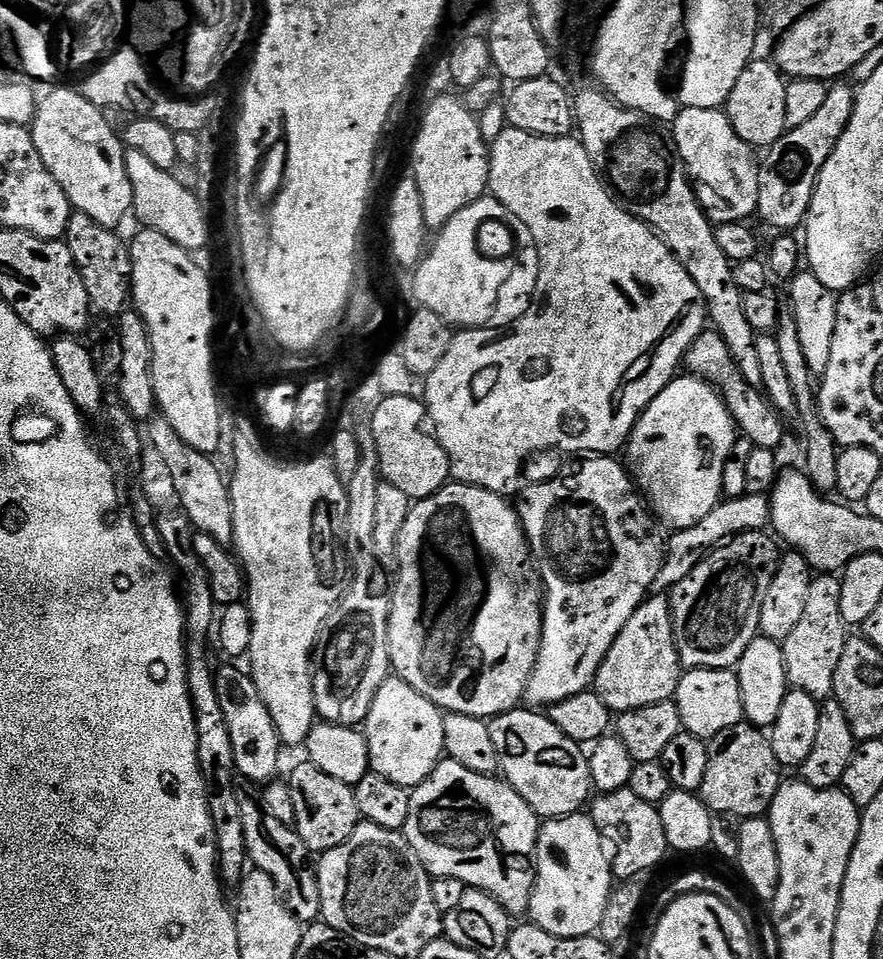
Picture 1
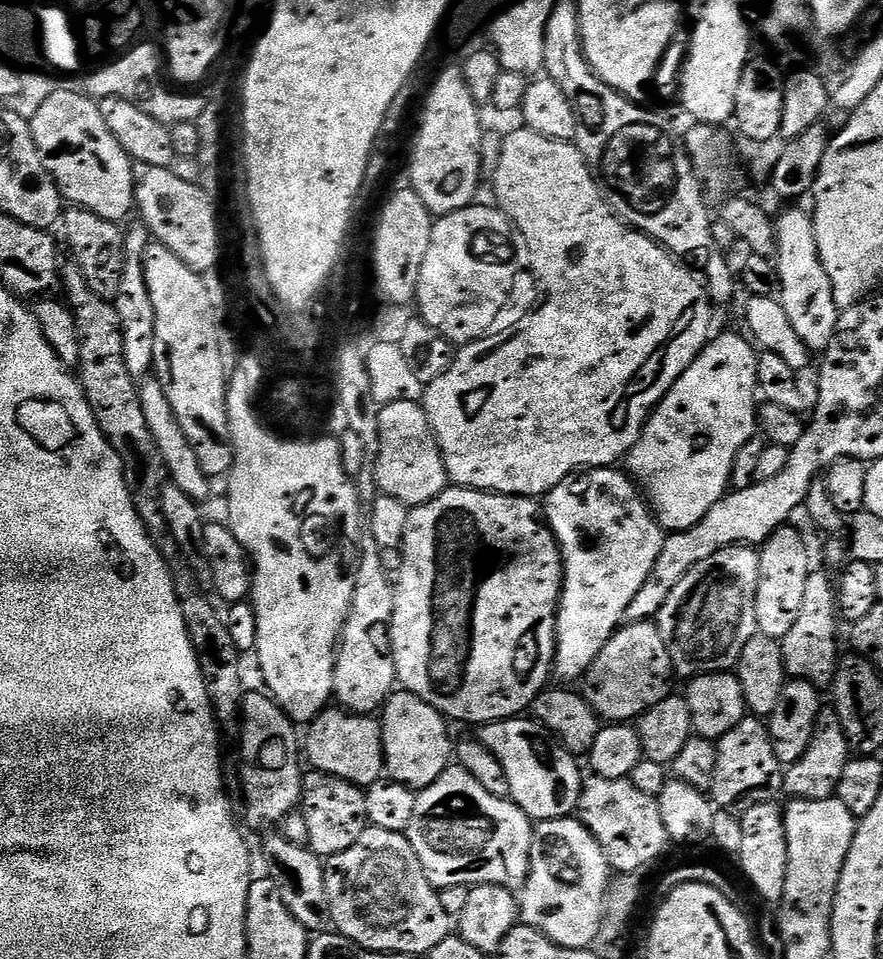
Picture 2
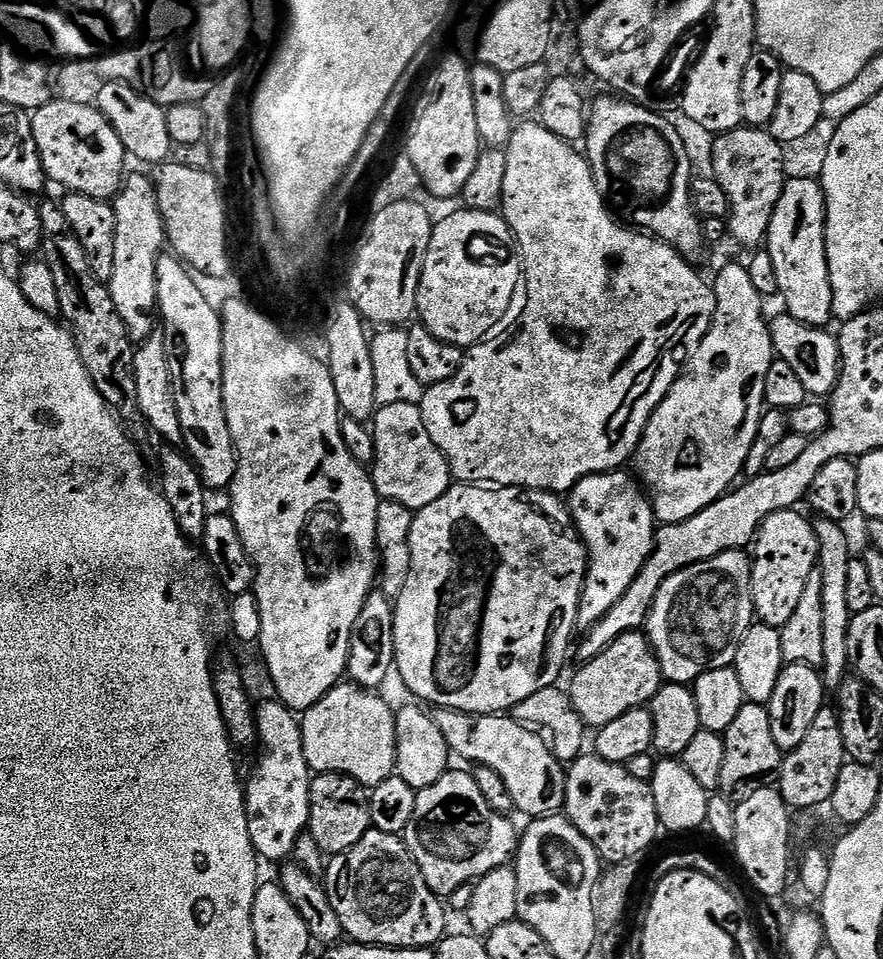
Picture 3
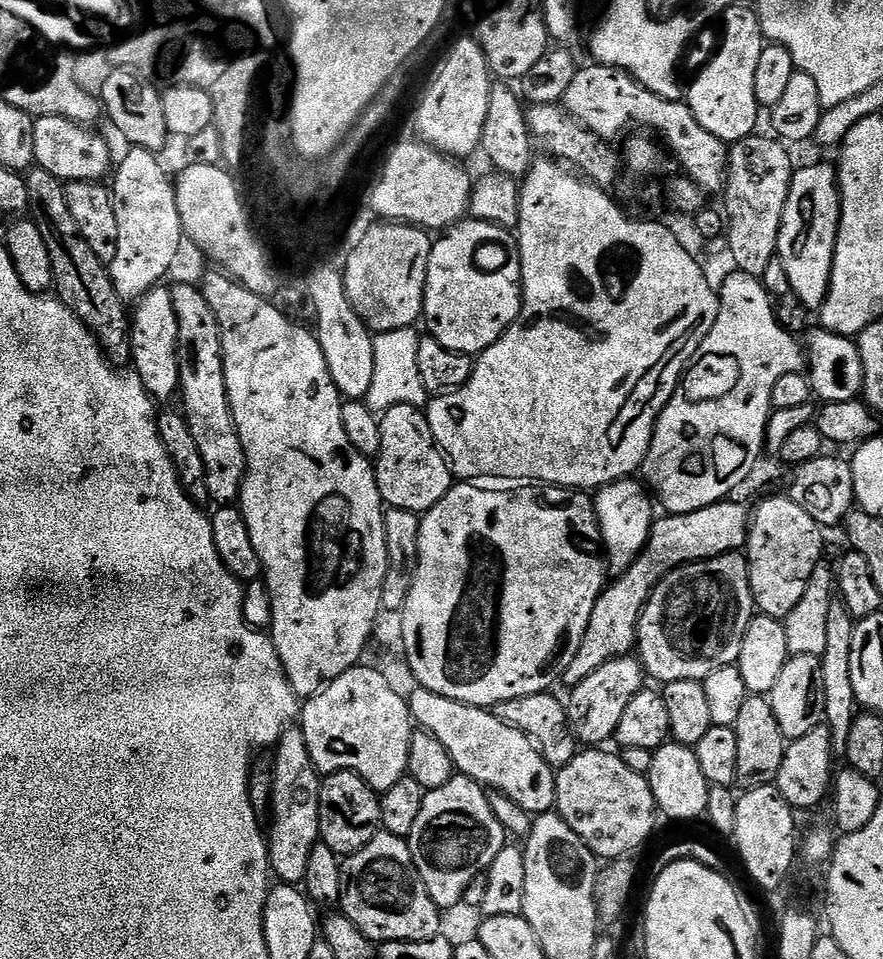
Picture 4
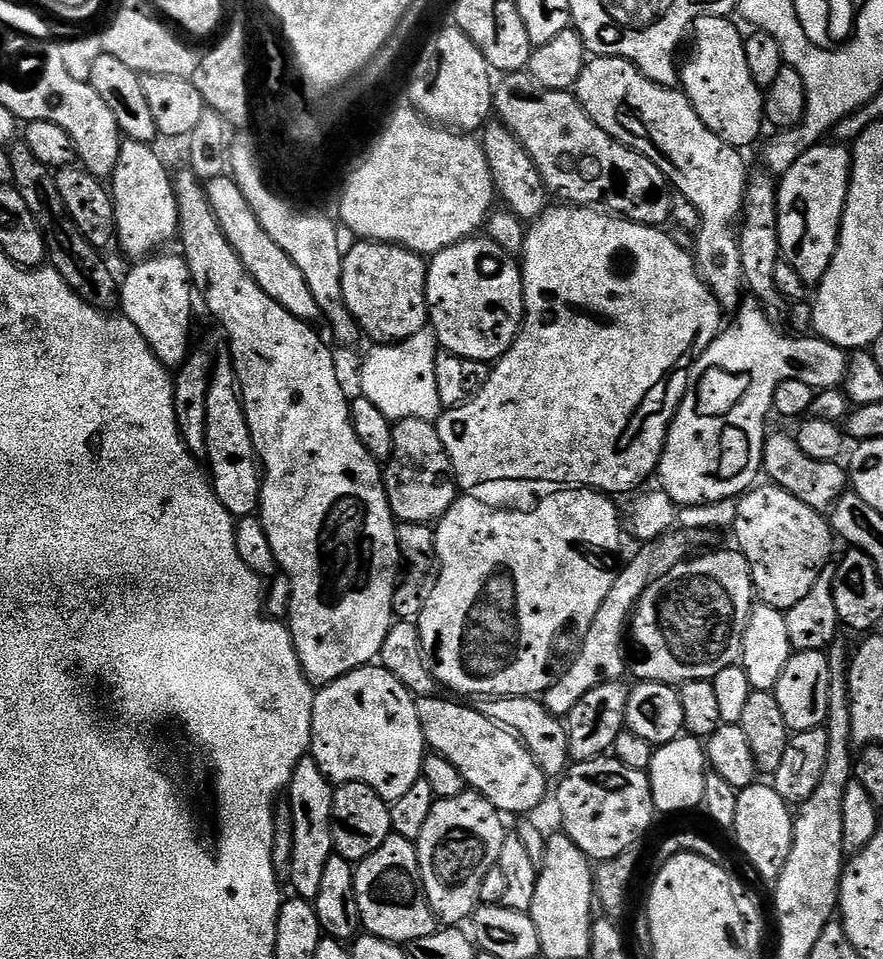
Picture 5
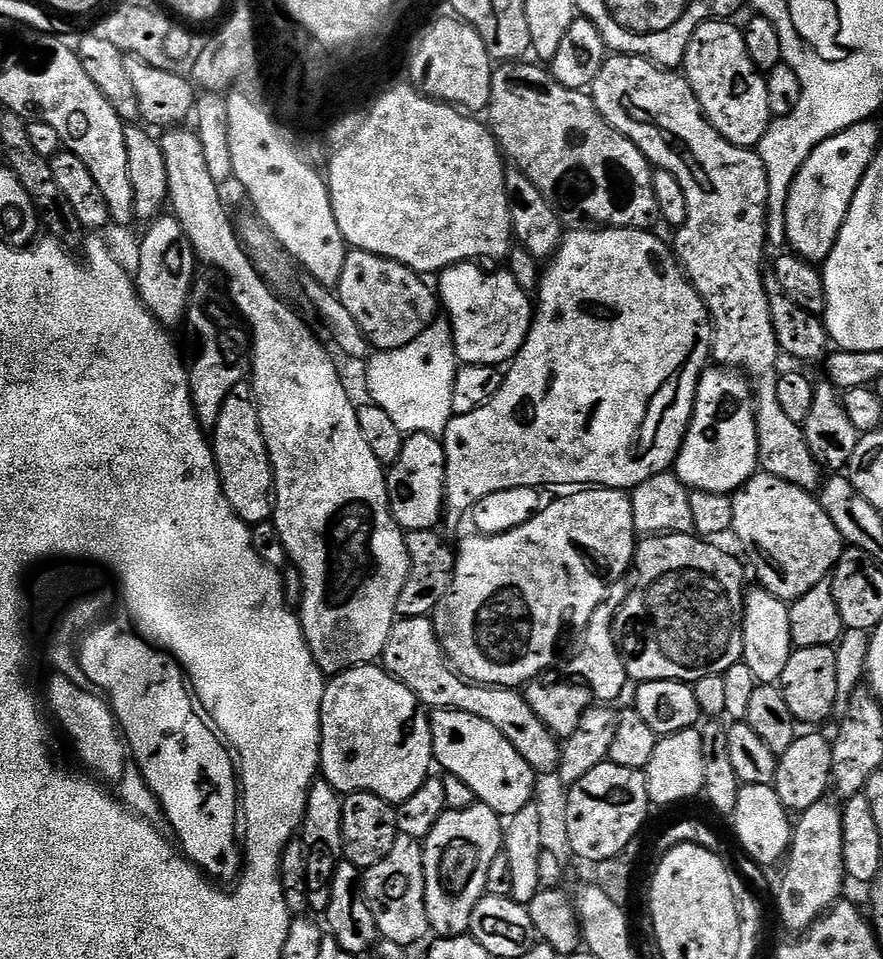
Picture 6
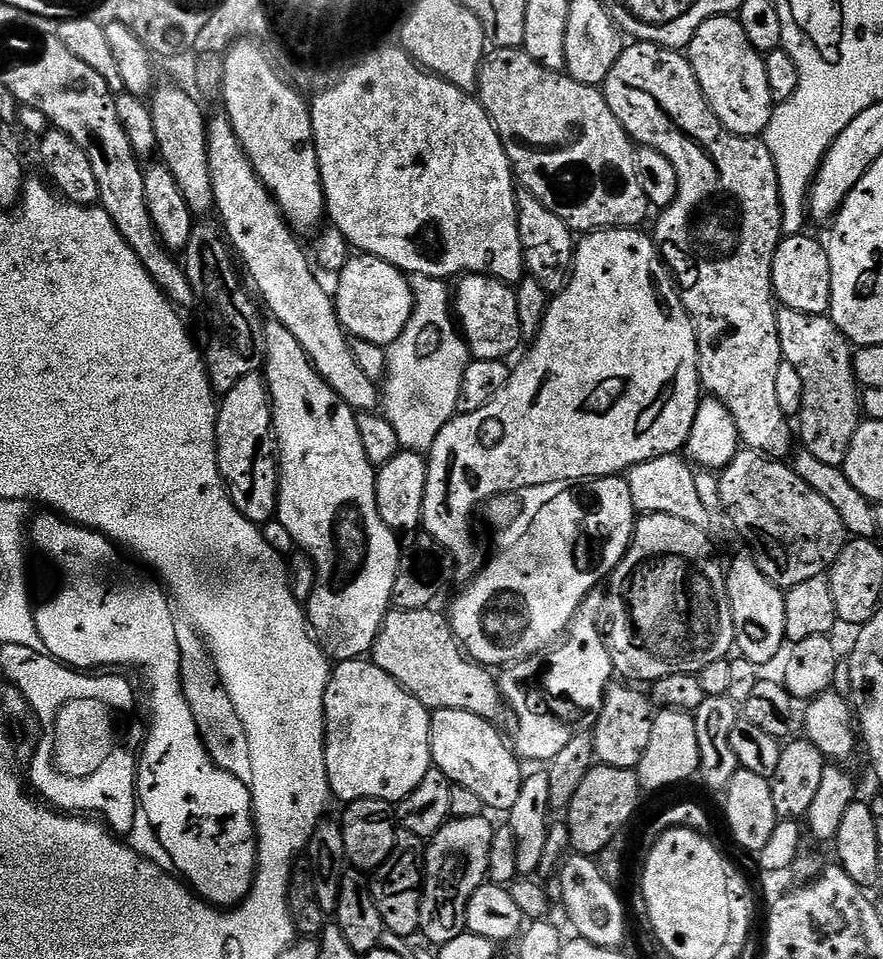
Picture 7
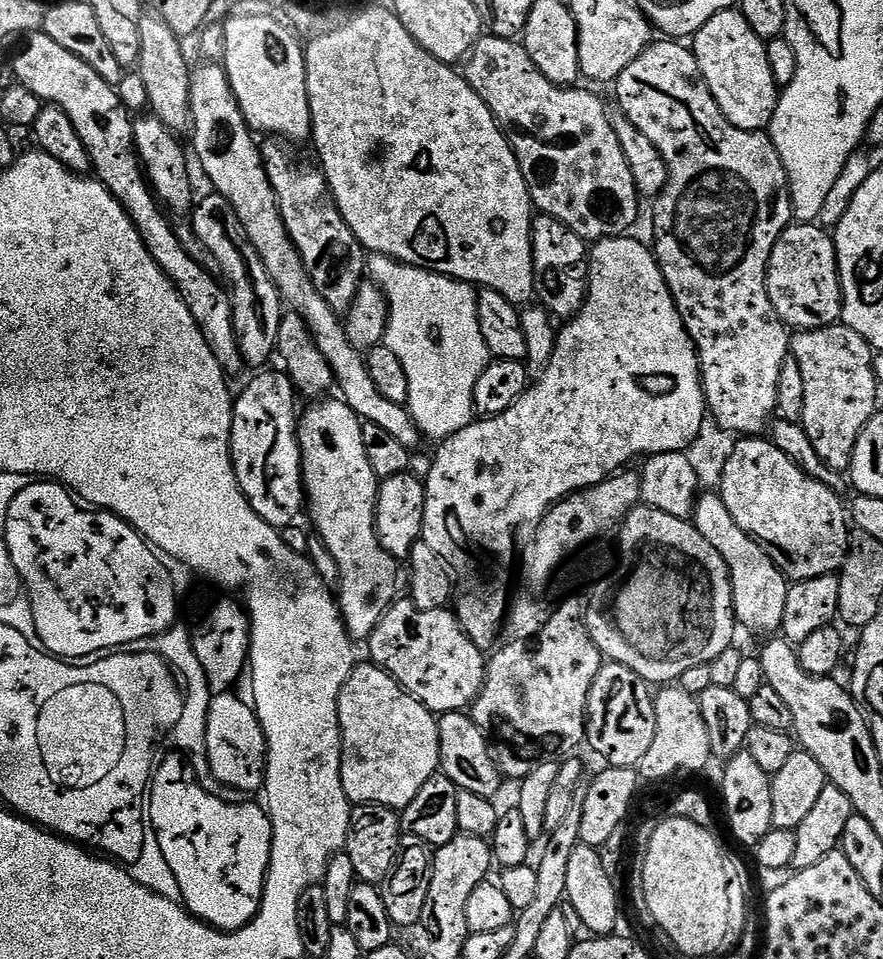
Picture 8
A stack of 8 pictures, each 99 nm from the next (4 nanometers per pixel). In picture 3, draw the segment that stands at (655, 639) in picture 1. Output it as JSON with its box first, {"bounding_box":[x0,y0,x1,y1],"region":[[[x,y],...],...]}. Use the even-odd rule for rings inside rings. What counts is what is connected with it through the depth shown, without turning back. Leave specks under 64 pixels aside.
{"bounding_box":[570,630,662,730],"region":[[[640,630],[622,634],[622,638],[618,638],[614,646],[606,646],[598,658],[579,666],[581,668],[577,670],[570,687],[572,705],[584,719],[585,725],[592,730],[599,730],[628,711],[651,705],[662,683],[656,652],[647,635]]]}

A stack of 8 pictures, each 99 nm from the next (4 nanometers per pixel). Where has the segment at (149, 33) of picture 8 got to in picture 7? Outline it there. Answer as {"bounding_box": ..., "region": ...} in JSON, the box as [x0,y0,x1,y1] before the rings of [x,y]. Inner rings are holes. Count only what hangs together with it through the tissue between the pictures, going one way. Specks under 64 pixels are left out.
{"bounding_box":[150,83,214,213],"region":[[[161,83],[150,97],[159,159],[167,164],[174,174],[174,182],[178,182],[178,190],[182,190],[192,213],[211,213],[214,208],[214,190],[208,165],[206,115],[204,116],[199,102],[190,93],[183,92],[176,84],[163,84]]]}

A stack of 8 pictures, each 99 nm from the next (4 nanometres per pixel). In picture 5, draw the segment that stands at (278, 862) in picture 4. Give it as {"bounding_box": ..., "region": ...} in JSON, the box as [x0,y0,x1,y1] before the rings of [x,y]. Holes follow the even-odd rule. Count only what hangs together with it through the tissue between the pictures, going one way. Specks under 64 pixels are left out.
{"bounding_box":[286,755,334,901],"region":[[[304,755],[294,766],[292,781],[288,784],[286,795],[293,808],[293,860],[290,881],[297,897],[316,901],[318,890],[322,887],[322,870],[334,854],[332,847],[332,793],[334,785],[322,774],[318,762],[311,755]]]}

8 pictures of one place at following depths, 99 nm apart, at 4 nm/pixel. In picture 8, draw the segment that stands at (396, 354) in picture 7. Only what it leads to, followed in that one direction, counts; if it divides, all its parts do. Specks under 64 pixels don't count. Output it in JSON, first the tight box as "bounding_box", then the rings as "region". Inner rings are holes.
{"bounding_box":[370,256,490,442],"region":[[[388,256],[371,257],[370,276],[383,292],[388,304],[388,328],[385,330],[383,343],[394,350],[394,354],[398,354],[402,370],[414,377],[416,396],[422,400],[420,408],[413,407],[410,415],[425,437],[433,436],[433,441],[436,442],[445,440],[472,423],[474,382],[478,382],[478,374],[482,374],[482,370],[486,370],[490,363],[490,353],[482,338],[482,328],[478,326],[477,289],[460,280],[425,268],[415,268]]]}

